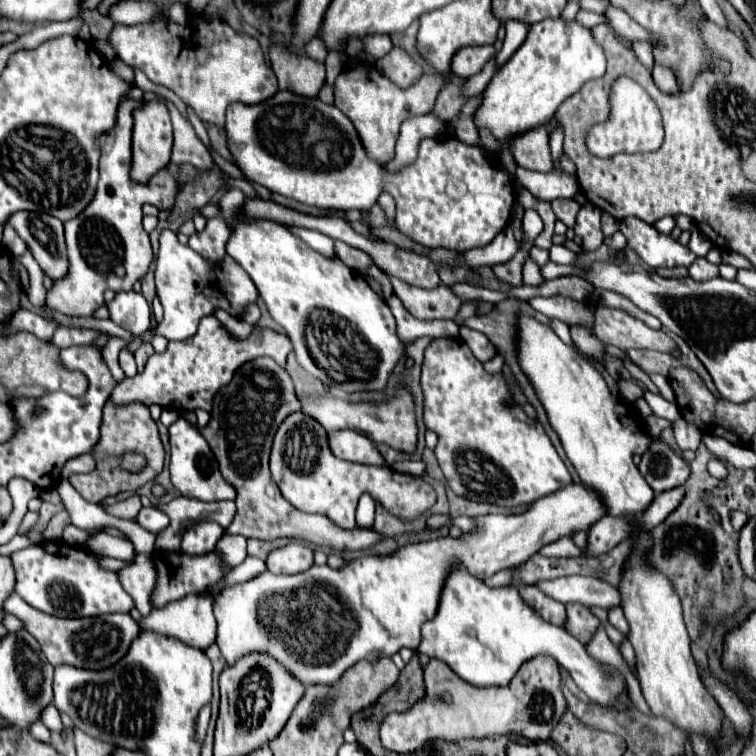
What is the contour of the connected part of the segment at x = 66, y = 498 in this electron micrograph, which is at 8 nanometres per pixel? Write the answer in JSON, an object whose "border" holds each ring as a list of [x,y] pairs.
{"border":[[[62,478],[56,486],[64,507],[70,513],[71,523],[80,530],[100,530],[100,528],[116,528],[118,518],[106,514],[96,504],[86,502],[72,487],[69,481]]]}

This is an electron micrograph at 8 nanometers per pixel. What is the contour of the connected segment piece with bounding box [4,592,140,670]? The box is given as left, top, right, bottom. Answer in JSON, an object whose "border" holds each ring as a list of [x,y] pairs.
{"border":[[[12,592],[6,598],[4,610],[6,614],[14,614],[24,622],[24,628],[40,642],[42,652],[46,654],[52,666],[64,664],[56,660],[70,660],[70,666],[78,666],[78,668],[92,668],[92,670],[108,668],[116,664],[128,652],[130,642],[140,632],[138,624],[132,620],[130,614],[102,614],[96,618],[66,620],[66,618],[56,618],[56,616],[38,612],[36,608],[28,606],[16,592]]]}

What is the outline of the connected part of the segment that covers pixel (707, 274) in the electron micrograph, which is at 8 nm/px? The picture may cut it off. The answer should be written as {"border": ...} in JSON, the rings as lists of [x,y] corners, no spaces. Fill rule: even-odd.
{"border":[[[698,258],[690,268],[690,278],[694,278],[696,282],[706,282],[710,278],[718,278],[718,266],[710,264],[706,258]]]}

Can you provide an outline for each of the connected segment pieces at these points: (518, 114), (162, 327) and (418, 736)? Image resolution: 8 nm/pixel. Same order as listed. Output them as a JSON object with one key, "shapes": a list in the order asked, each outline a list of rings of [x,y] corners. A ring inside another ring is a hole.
{"shapes":[[[[546,18],[530,26],[524,44],[502,64],[492,80],[482,90],[480,106],[474,112],[474,124],[478,130],[486,128],[500,142],[500,164],[506,166],[516,192],[524,188],[516,176],[518,164],[510,154],[510,140],[528,130],[546,126],[554,118],[554,110],[586,80],[600,78],[606,70],[606,58],[602,48],[594,42],[588,28],[578,22],[564,22],[562,18]]],[[[164,230],[159,243],[154,278],[158,298],[164,306],[164,318],[156,328],[142,334],[140,340],[144,344],[152,344],[154,336],[164,336],[166,340],[190,338],[198,328],[198,320],[212,314],[214,308],[224,308],[228,314],[238,316],[246,304],[256,302],[258,290],[254,282],[230,256],[218,264],[208,264],[188,245],[180,244],[172,230]]],[[[536,656],[528,662],[524,662],[520,666],[520,670],[516,672],[516,676],[510,680],[510,684],[502,686],[502,688],[472,686],[472,684],[464,682],[462,678],[458,678],[448,668],[448,664],[432,658],[424,666],[424,690],[426,690],[426,696],[420,698],[420,702],[416,702],[410,710],[406,710],[402,714],[388,714],[384,718],[382,728],[380,728],[380,738],[382,738],[382,746],[386,750],[396,752],[396,754],[406,754],[406,752],[420,750],[422,746],[426,746],[426,742],[432,742],[432,740],[458,742],[464,738],[482,740],[482,738],[490,738],[490,736],[508,736],[508,734],[522,736],[530,742],[550,740],[550,730],[554,730],[554,726],[562,720],[562,714],[566,712],[566,700],[564,700],[562,686],[560,686],[558,664],[546,656]]]]}

